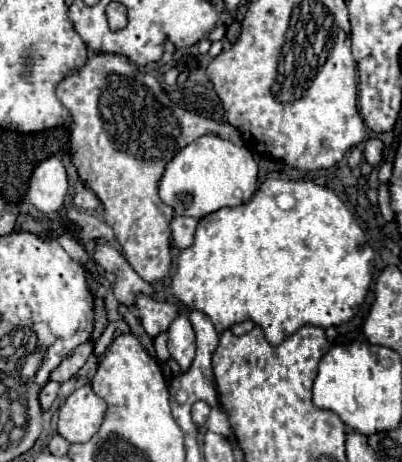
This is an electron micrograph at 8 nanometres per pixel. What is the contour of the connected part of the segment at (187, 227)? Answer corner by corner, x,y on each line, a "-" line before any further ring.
174,216
170,222
170,230
172,230
172,244
176,248
188,248
194,240
194,230
196,230
198,220
190,218
190,216

